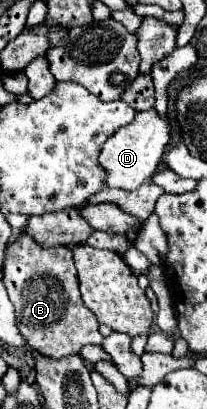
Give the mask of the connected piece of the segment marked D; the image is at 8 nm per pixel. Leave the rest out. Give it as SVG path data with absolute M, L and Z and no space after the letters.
M147 110L147 112L139 112L133 120L133 124L127 124L123 128L119 128L105 144L103 150L99 154L99 164L105 170L105 186L107 188L121 188L121 190L135 190L139 188L143 182L147 182L159 162L161 156L165 154L165 148L169 146L169 132L171 132L171 124L167 116L159 116L155 110Z

